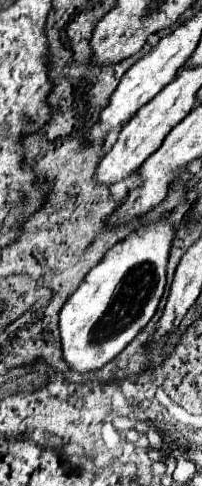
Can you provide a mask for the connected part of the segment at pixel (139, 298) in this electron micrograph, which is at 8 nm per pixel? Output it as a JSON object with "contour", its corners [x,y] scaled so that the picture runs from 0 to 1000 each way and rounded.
{"contour":[[[851,438],[802,442],[802,451],[762,459],[723,459],[693,471],[653,475],[614,496],[584,496],[564,508],[525,516],[505,537],[426,566],[386,599],[327,619],[297,640],[297,693],[317,739],[347,747],[366,763],[436,767],[554,743],[762,652],[782,623],[822,595],[822,545],[861,492],[861,463],[842,459]]]}

